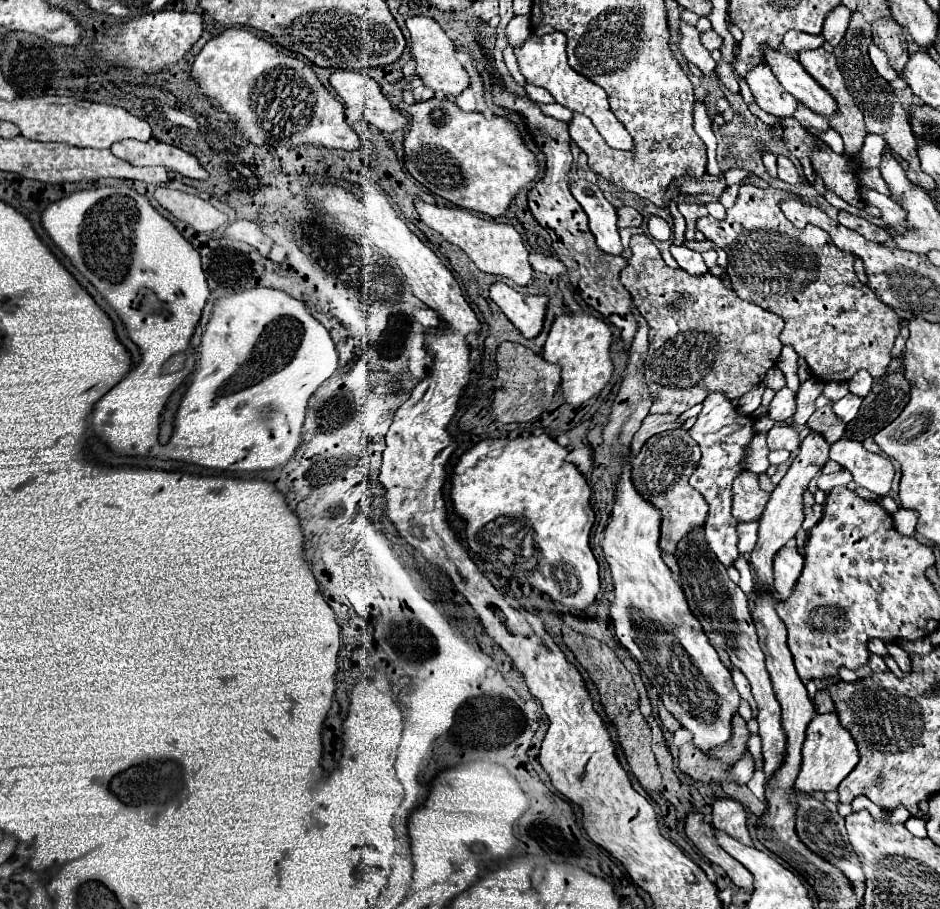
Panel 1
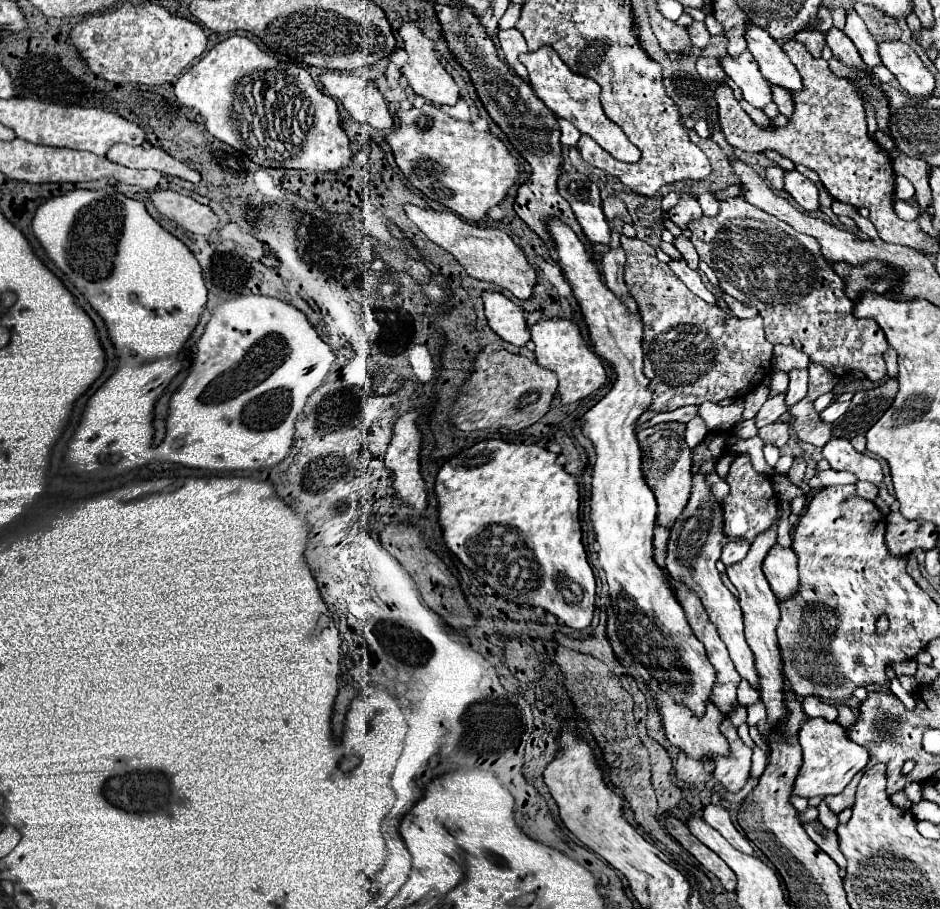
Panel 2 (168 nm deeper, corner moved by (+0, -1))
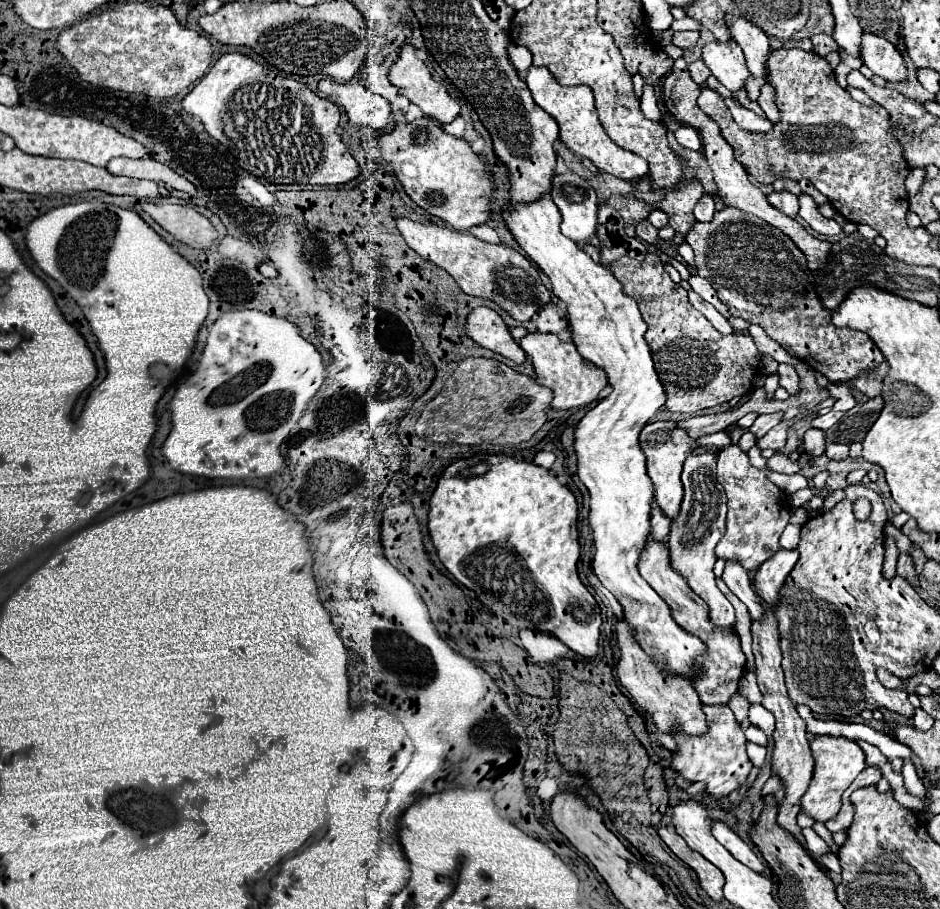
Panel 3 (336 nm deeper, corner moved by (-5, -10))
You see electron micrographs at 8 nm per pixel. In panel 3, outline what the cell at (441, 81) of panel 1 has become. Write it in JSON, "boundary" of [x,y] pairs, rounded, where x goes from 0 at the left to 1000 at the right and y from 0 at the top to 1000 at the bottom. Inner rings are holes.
{"boundary":[[[429,50],[429,52],[427,52],[424,65],[422,65],[422,67],[416,72],[416,76],[414,76],[414,89],[424,98],[424,102],[427,102],[429,107],[433,107],[433,109],[435,109],[437,113],[441,113],[454,129],[459,129],[459,131],[463,131],[463,133],[467,133],[467,135],[480,135],[480,133],[488,127],[488,120],[490,120],[488,113],[486,113],[484,109],[480,109],[478,102],[476,102],[476,98],[456,83],[452,69],[450,69],[448,65],[444,65],[441,52],[437,52],[437,50]]]}

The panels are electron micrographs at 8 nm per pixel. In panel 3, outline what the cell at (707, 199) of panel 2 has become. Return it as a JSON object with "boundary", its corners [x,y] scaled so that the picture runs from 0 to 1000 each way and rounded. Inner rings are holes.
{"boundary":[[[748,215],[739,226],[739,241],[741,243],[756,243],[761,234],[761,223],[756,215]]]}

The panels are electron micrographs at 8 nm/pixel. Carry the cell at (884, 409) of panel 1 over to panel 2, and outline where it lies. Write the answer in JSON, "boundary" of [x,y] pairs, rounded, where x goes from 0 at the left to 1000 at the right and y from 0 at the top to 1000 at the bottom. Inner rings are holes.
{"boundary":[[[945,416],[943,420],[928,429],[911,431],[909,438],[904,440],[902,453],[896,460],[891,460],[891,464],[885,466],[885,477],[889,482],[900,484],[921,477],[921,473],[926,473],[926,469],[930,469],[930,464],[934,464],[934,460],[938,460],[938,455],[947,449],[947,444],[953,438],[953,431],[955,431],[953,416]]]}

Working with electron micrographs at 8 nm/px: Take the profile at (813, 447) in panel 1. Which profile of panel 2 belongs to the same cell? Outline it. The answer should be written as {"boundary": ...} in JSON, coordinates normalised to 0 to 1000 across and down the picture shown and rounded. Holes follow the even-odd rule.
{"boundary":[[[832,550],[828,554],[828,565],[826,565],[826,574],[813,583],[802,596],[800,603],[796,607],[796,612],[777,623],[772,627],[772,631],[777,634],[779,642],[785,647],[785,660],[787,660],[787,669],[791,673],[791,689],[794,689],[794,706],[802,717],[804,724],[804,735],[809,741],[809,766],[811,772],[815,777],[817,783],[817,794],[823,801],[834,788],[836,788],[836,779],[832,774],[834,770],[834,741],[832,741],[832,728],[830,728],[830,715],[828,715],[828,706],[826,706],[826,686],[830,682],[830,673],[828,673],[828,658],[823,658],[823,653],[819,651],[819,642],[815,640],[815,634],[811,631],[811,618],[815,614],[815,609],[819,607],[819,603],[826,598],[828,592],[828,576],[830,572],[836,572],[840,568],[840,552]]]}

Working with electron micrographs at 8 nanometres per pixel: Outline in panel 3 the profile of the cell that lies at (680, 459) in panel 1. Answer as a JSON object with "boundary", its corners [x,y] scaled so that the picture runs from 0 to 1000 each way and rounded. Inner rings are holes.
{"boundary":[[[695,463],[695,465],[688,465],[680,476],[680,487],[688,503],[688,523],[697,536],[697,551],[701,553],[701,558],[712,571],[718,571],[727,549],[727,534],[724,534],[727,507],[735,501],[739,485],[731,479],[729,472],[724,472],[716,463]]]}

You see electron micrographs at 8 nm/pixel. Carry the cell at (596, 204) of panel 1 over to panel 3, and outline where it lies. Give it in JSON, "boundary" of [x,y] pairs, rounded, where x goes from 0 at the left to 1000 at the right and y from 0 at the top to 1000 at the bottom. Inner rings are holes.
{"boundary":[[[610,188],[588,193],[586,217],[599,237],[597,254],[601,261],[612,267],[624,267],[627,261],[633,261],[635,217],[633,208],[622,197]]]}

